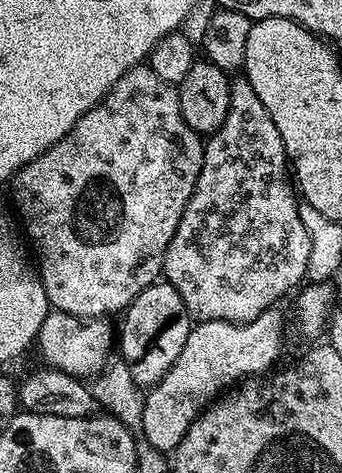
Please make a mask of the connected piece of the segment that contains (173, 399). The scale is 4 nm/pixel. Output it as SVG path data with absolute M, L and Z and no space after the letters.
M271 307L244 325L229 321L193 324L186 347L182 347L182 355L174 359L174 367L162 375L157 385L147 390L144 398L140 429L143 440L148 441L150 447L159 453L171 454L178 443L182 443L194 419L217 400L218 395L249 377L267 374L277 364L275 361L284 345L284 329L286 333L285 314L283 317L278 310Z

